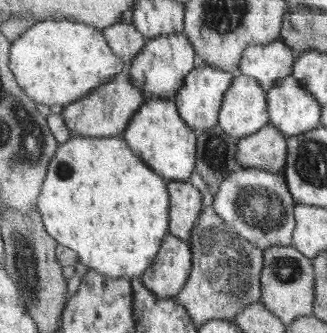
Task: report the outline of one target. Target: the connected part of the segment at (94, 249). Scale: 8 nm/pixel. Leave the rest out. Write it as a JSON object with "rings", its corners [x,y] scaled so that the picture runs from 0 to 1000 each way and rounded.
{"rings":[[[373,405],[336,414],[254,414],[229,408],[208,426],[183,432],[174,444],[174,459],[162,468],[162,483],[156,483],[156,495],[150,495],[144,538],[138,538],[138,562],[125,568],[125,586],[119,586],[119,634],[131,640],[131,664],[138,664],[144,694],[150,694],[187,736],[199,736],[199,742],[211,742],[211,748],[229,748],[266,808],[294,811],[300,820],[339,835],[394,835],[404,841],[437,832],[456,811],[456,802],[468,799],[480,763],[486,763],[486,751],[492,739],[498,739],[502,721],[517,706],[520,583],[514,544],[443,489],[431,468],[419,468],[404,444],[394,441],[388,417]]]}

